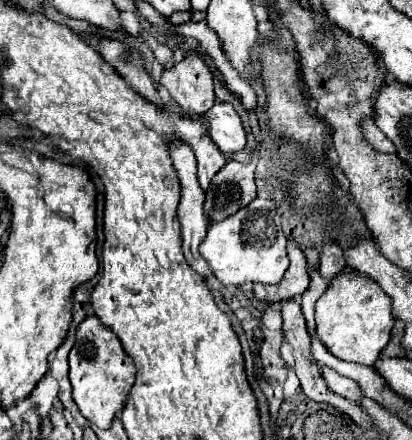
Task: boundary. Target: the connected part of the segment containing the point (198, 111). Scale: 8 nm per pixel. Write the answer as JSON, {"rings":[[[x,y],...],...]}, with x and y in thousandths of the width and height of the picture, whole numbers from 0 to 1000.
{"rings":[[[461,118],[442,141],[393,164],[388,191],[437,236],[451,264],[490,264],[519,236],[519,168],[481,118]]]}

